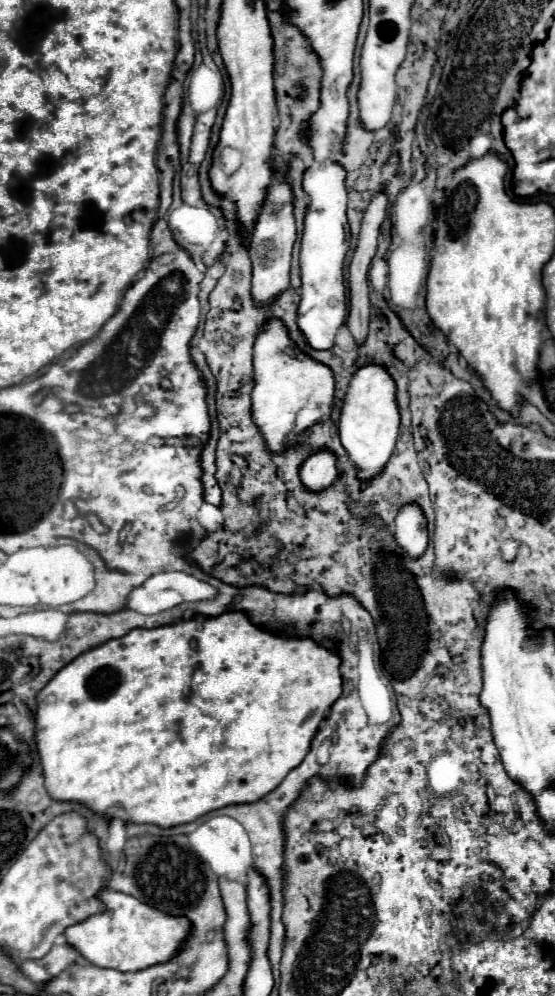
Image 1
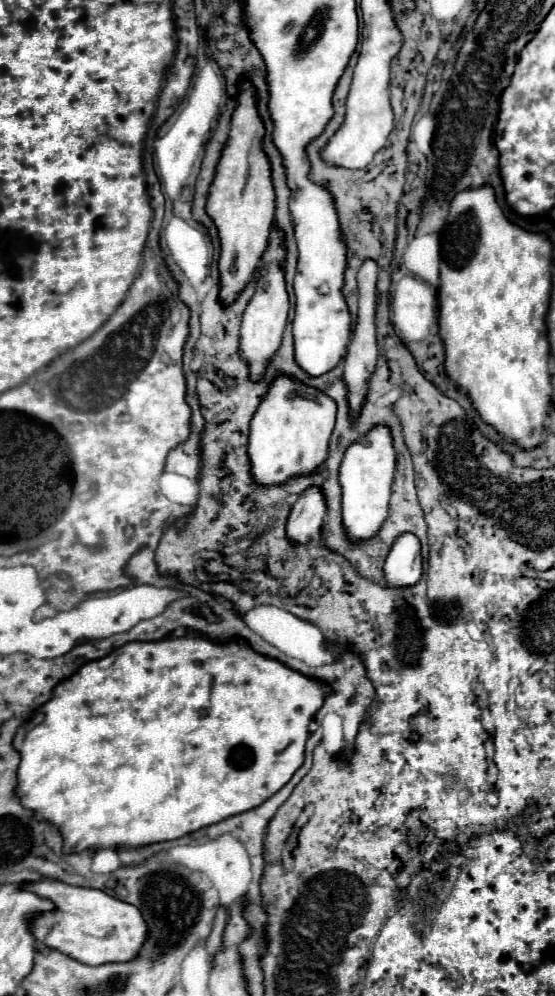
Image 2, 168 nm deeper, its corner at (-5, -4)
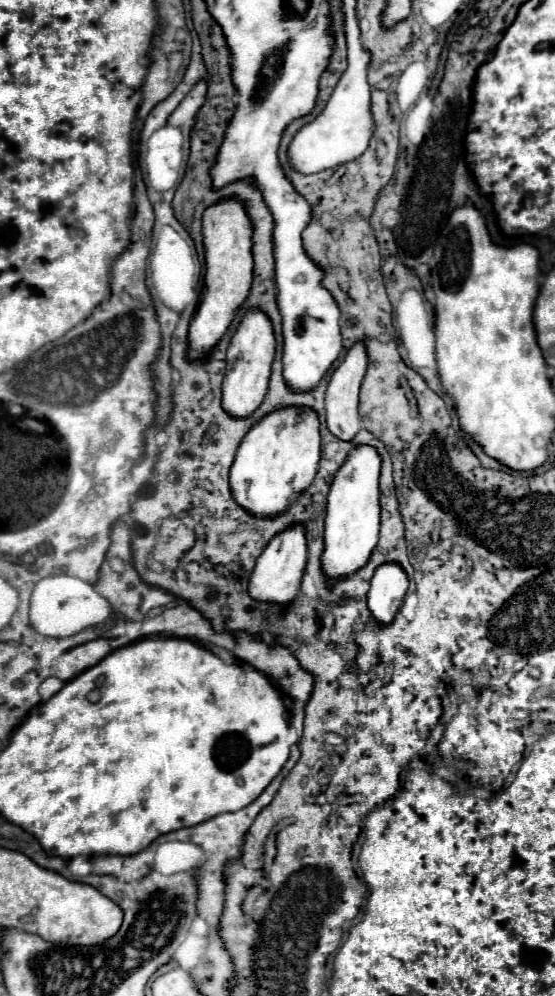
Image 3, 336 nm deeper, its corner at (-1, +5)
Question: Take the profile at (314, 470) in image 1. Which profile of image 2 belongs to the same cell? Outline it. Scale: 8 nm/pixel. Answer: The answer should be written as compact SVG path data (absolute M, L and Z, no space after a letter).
M307 488L297 504L291 508L287 526L285 526L285 534L287 540L295 546L299 544L307 544L313 538L319 536L323 522L325 522L325 498L321 494L319 488Z

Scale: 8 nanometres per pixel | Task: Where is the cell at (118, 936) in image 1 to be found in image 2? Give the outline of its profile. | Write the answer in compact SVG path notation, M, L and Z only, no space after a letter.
M35 880L23 882L23 890L35 892L41 898L47 898L55 904L53 910L35 914L29 920L35 940L43 942L49 948L55 948L83 964L99 966L107 962L127 962L135 958L145 942L145 920L141 912L109 894L93 888L79 888L57 880Z

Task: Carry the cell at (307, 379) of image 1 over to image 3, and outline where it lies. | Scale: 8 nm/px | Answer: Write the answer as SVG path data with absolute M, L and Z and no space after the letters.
M279 407L261 417L243 437L231 467L231 493L251 515L269 517L285 511L303 489L307 489L319 469L321 435L319 417L311 407Z

